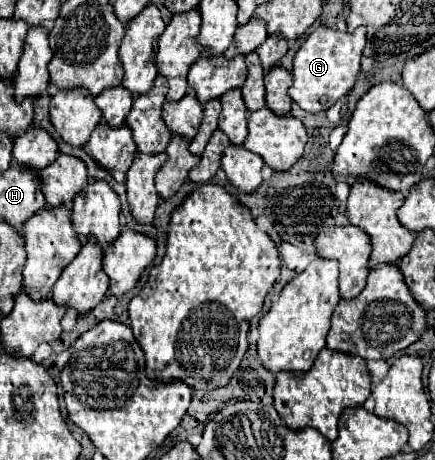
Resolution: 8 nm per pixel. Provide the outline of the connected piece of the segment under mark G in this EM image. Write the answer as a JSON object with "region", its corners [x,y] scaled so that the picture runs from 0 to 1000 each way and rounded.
{"region":[[[733,57],[720,74],[710,74],[674,126],[674,187],[664,191],[669,217],[683,222],[692,239],[729,248],[756,239],[784,209],[798,209],[830,152],[825,130],[839,87],[839,61],[821,61],[811,74],[802,74]]]}

